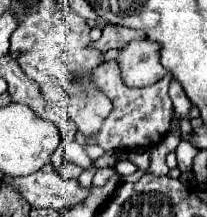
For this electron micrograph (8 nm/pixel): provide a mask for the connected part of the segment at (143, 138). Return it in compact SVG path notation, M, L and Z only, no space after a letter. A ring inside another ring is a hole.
M106 61L100 67L96 67L92 71L92 79L96 81L96 85L108 95L108 99L114 103L112 113L108 115L108 119L104 121L100 133L92 135L88 139L88 143L98 143L102 149L114 149L114 147L122 147L122 149L136 149L136 147L152 147L158 145L164 135L170 129L170 119L174 117L174 107L168 95L168 89L172 80L172 75L168 74L160 79L160 83L152 85L152 87L128 87L122 81L120 75L120 67L118 61Z

